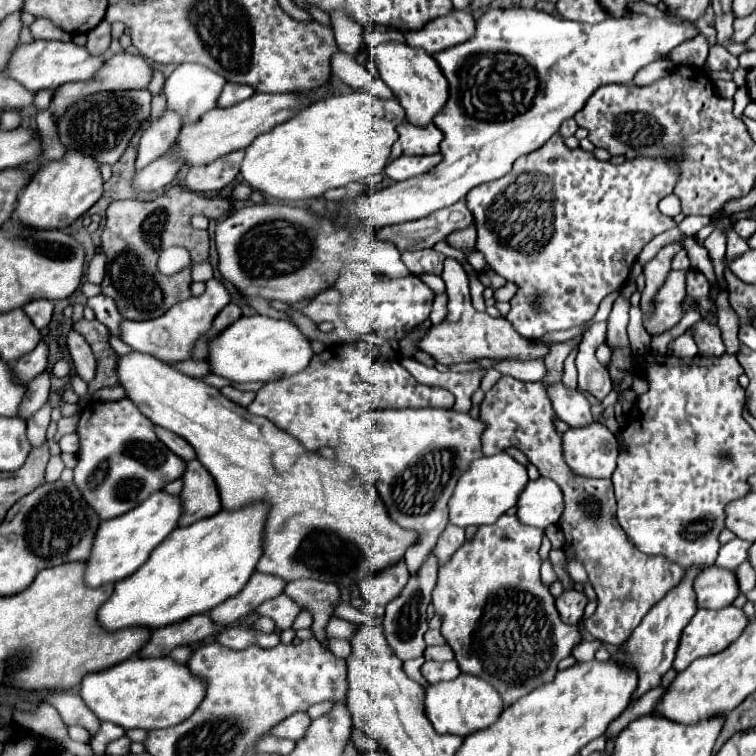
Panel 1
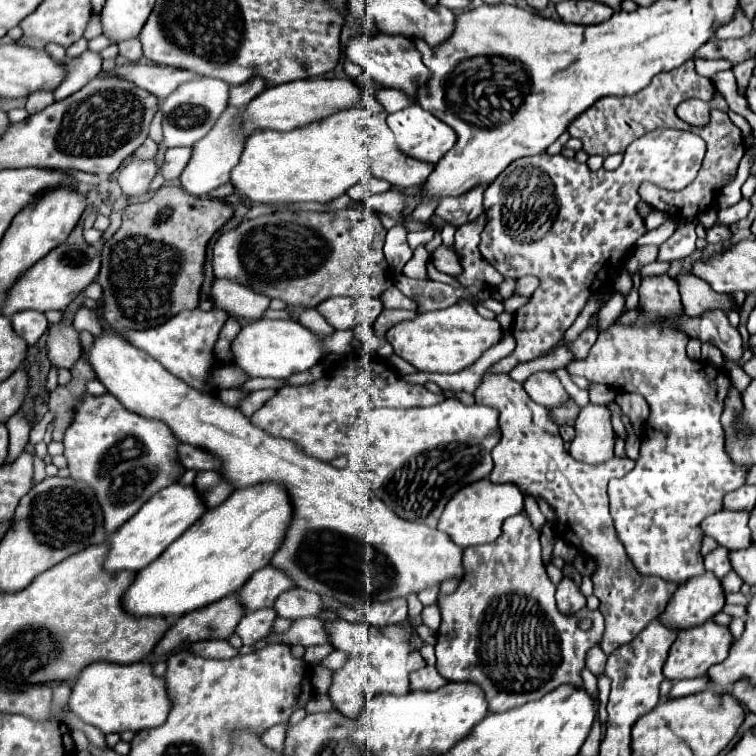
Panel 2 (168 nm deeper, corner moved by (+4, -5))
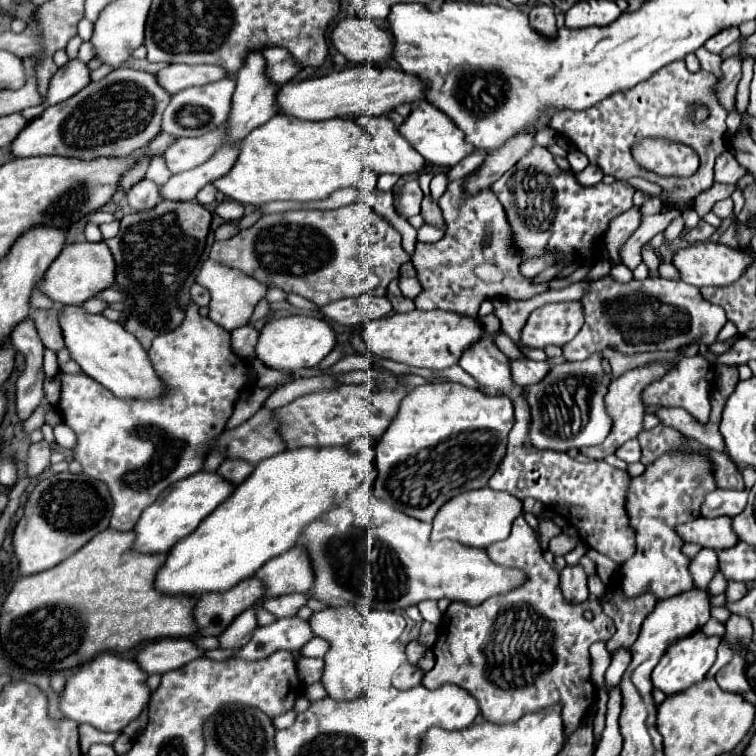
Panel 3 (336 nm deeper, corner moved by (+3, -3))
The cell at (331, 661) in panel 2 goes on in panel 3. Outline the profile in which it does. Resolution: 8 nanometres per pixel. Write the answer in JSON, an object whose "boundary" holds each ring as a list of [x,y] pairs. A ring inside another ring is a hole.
{"boundary":[[[300,657],[296,661],[298,665],[298,675],[306,685],[312,685],[316,681],[320,681],[322,677],[322,669],[324,669],[324,661],[322,659],[308,659],[308,657]]]}

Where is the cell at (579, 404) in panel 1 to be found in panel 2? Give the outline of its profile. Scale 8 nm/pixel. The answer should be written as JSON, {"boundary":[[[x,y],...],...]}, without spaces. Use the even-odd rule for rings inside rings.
{"boundary":[[[543,371],[543,373],[533,373],[525,383],[523,389],[529,393],[529,397],[535,403],[541,403],[547,409],[559,407],[561,403],[565,403],[565,399],[569,399],[567,391],[563,389],[561,381],[557,379],[555,373]]]}

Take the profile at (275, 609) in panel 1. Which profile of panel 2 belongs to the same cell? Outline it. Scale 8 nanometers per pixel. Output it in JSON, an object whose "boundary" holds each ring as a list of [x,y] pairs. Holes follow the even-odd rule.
{"boundary":[[[273,609],[247,611],[245,617],[239,621],[235,633],[241,637],[243,645],[253,645],[255,641],[259,641],[271,633],[271,625],[273,625],[275,617],[277,617],[277,613]]]}

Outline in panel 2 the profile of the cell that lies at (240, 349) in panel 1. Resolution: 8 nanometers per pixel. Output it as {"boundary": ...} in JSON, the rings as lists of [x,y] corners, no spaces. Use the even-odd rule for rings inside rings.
{"boundary":[[[259,319],[241,329],[231,349],[233,349],[235,365],[239,365],[249,377],[289,379],[295,373],[309,371],[329,353],[345,355],[351,349],[349,345],[351,339],[353,339],[353,331],[333,331],[331,335],[323,337],[309,331],[299,321],[293,319],[277,319],[277,321]]]}

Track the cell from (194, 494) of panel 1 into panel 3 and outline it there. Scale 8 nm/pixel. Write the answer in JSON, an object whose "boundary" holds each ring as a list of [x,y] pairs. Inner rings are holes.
{"boundary":[[[226,459],[218,467],[220,477],[224,477],[232,485],[240,485],[252,471],[254,471],[254,465],[250,465],[246,461],[240,461],[240,459]]]}

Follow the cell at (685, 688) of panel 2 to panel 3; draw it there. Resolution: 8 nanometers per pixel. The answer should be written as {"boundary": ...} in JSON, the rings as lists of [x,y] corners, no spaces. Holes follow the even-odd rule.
{"boundary":[[[724,639],[724,641],[722,641],[722,645],[720,645],[720,649],[718,649],[718,659],[716,659],[716,663],[712,665],[712,669],[708,671],[708,677],[710,677],[710,679],[714,679],[714,677],[716,677],[716,673],[718,673],[724,665],[728,665],[728,663],[732,661],[732,657],[734,657],[734,651],[732,651],[730,643]]]}

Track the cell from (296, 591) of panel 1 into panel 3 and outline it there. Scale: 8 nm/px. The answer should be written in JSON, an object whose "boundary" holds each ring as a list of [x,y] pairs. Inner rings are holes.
{"boundary":[[[294,593],[294,595],[282,595],[274,599],[266,599],[262,603],[264,609],[268,609],[276,618],[292,617],[298,613],[302,605],[306,605],[308,595],[304,593]]]}

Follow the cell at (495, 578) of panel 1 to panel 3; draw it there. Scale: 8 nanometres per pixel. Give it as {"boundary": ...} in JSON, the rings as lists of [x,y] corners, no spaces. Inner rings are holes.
{"boundary":[[[518,517],[512,523],[512,533],[508,539],[490,545],[486,553],[492,561],[498,561],[498,565],[522,569],[526,573],[526,585],[522,585],[522,589],[512,589],[502,597],[490,597],[490,601],[484,601],[476,607],[450,603],[450,607],[442,615],[442,623],[438,625],[438,639],[434,643],[436,665],[424,675],[422,685],[428,689],[436,689],[444,683],[464,687],[482,705],[480,711],[486,717],[486,721],[494,723],[516,721],[524,713],[562,701],[566,735],[570,735],[578,727],[580,719],[586,715],[592,701],[596,699],[596,687],[590,679],[588,647],[596,641],[608,641],[616,631],[614,623],[610,617],[604,615],[598,601],[586,601],[578,605],[564,601],[558,587],[558,573],[550,563],[544,561],[538,535],[524,521],[524,517]],[[584,611],[592,611],[594,621],[586,621]]]}

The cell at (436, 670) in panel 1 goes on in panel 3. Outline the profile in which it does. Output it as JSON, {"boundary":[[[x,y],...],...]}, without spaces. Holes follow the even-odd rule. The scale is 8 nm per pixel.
{"boundary":[[[406,663],[402,667],[402,671],[394,677],[394,687],[396,689],[410,689],[410,687],[422,685],[422,677],[424,677],[424,671],[418,665]]]}

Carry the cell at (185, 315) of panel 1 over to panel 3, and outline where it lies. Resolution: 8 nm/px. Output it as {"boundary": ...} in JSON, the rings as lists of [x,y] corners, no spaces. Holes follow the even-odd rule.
{"boundary":[[[192,301],[186,306],[182,325],[152,341],[150,359],[162,381],[166,381],[168,393],[148,403],[118,399],[88,375],[56,373],[52,379],[44,381],[44,393],[50,405],[60,411],[64,423],[76,433],[78,441],[72,451],[74,459],[82,465],[82,473],[106,483],[110,489],[114,501],[110,527],[116,531],[132,531],[140,513],[156,501],[160,491],[202,469],[212,439],[224,431],[238,395],[250,387],[248,363],[232,353],[230,333],[208,317],[202,317],[199,306]]]}

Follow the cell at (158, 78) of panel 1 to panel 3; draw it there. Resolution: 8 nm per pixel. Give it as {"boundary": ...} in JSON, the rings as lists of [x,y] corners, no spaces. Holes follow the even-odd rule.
{"boundary":[[[156,155],[156,157],[152,159],[148,171],[146,171],[146,177],[152,179],[156,185],[164,185],[164,183],[170,179],[170,175],[172,175],[172,173],[166,169],[164,157],[162,157],[162,155]]]}

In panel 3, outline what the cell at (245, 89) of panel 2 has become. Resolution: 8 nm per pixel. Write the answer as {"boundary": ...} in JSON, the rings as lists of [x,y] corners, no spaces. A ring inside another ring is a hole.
{"boundary":[[[282,47],[262,49],[262,55],[266,59],[266,77],[274,85],[288,83],[300,71],[300,67],[292,61],[290,53],[286,49],[282,49]]]}

